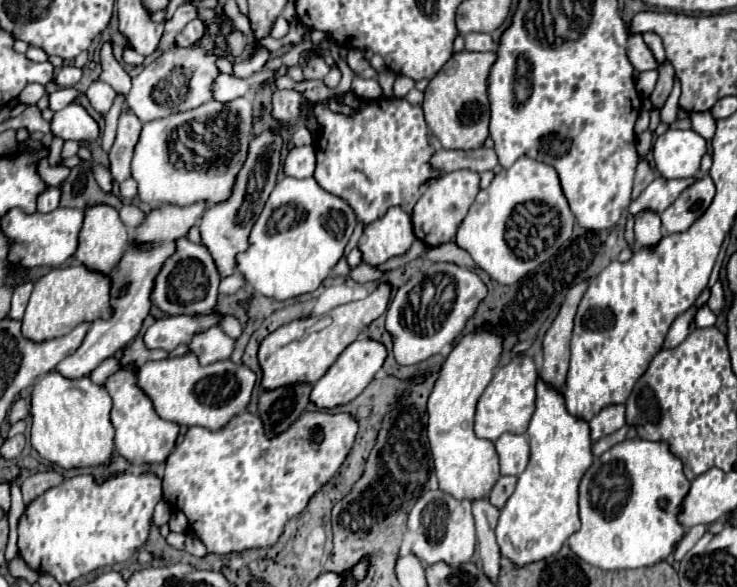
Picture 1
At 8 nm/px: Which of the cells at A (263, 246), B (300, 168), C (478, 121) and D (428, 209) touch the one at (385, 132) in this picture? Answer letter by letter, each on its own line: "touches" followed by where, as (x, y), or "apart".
A: touches (337, 196)
B: touches (315, 158)
C: touches (424, 119)
D: touches (420, 191)

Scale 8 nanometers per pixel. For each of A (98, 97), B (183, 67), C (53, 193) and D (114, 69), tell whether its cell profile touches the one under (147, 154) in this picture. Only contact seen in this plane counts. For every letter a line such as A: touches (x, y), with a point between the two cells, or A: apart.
A: apart
B: touches (178, 112)
C: apart
D: apart

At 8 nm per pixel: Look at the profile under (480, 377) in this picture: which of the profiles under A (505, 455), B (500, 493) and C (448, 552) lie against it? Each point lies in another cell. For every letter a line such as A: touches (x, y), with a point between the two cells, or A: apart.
A: touches (497, 458)
B: touches (493, 486)
C: touches (454, 496)

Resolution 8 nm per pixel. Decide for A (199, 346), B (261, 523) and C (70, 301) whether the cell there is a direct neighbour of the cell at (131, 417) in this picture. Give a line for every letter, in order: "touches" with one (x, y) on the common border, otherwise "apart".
A: apart
B: touches (170, 453)
C: apart

